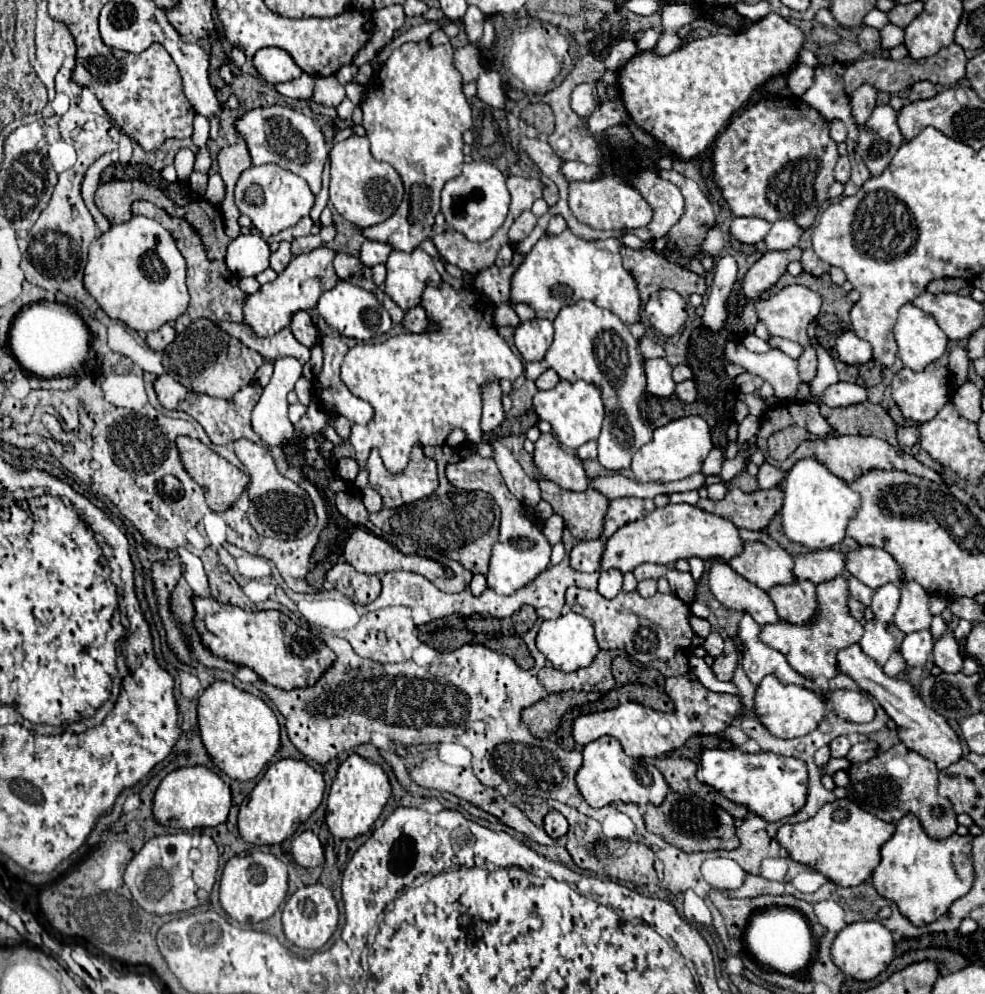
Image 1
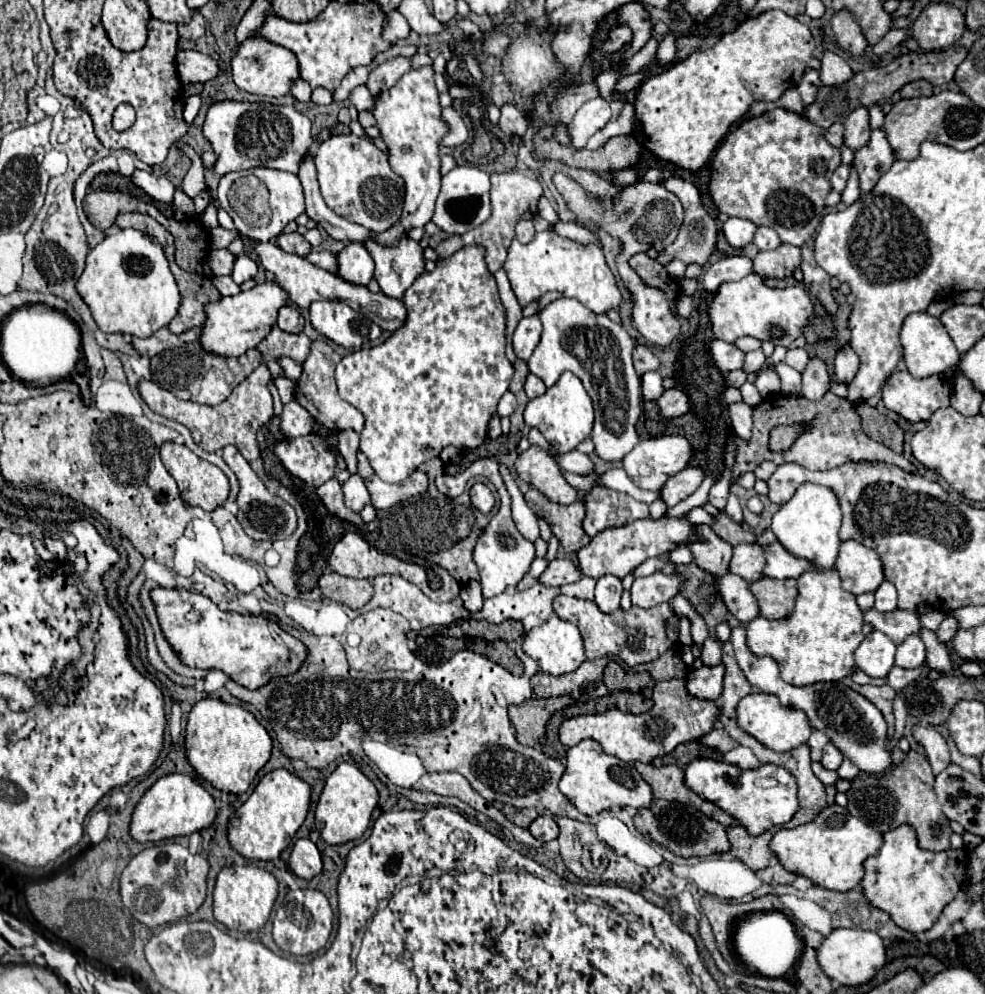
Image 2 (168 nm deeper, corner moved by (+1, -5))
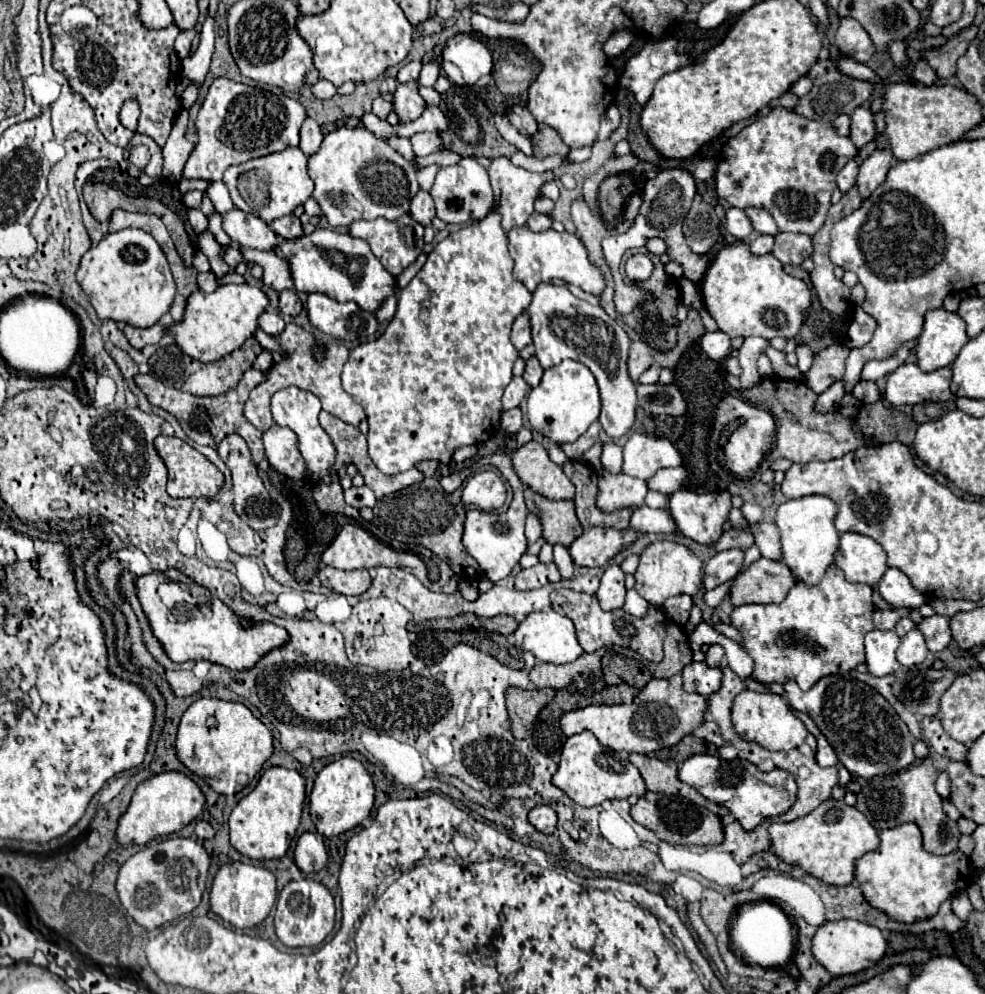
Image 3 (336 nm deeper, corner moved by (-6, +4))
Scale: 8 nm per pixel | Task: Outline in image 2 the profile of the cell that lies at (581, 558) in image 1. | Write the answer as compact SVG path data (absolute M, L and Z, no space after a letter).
M553 559L549 563L549 567L543 571L543 575L539 577L539 581L543 585L551 585L551 587L561 587L565 583L575 583L583 577L581 569L571 561L571 559Z

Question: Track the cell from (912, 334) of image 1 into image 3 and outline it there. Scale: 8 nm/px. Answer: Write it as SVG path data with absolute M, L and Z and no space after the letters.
M944 308L930 310L926 314L924 330L916 346L918 366L924 372L934 372L938 368L950 366L966 342L966 324L958 314Z

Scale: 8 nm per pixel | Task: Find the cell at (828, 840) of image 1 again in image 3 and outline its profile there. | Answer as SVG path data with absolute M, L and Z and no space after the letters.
M832 798L794 822L772 822L768 832L772 850L780 860L796 864L806 874L832 886L850 884L854 880L854 862L866 852L876 850L880 844L876 828L868 824L866 816L858 808L846 806L842 800Z

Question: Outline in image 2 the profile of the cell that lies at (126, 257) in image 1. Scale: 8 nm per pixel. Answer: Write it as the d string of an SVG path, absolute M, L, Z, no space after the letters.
M115 229L115 233L109 233L95 249L89 251L85 271L77 281L77 291L89 305L99 329L105 333L129 333L135 337L151 337L161 327L167 327L181 307L179 287L169 269L169 261L163 253L163 247L155 237L137 229Z

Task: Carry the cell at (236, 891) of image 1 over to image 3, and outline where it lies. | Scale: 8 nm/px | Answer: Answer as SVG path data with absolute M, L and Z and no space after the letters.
M232 862L218 870L214 876L212 888L210 888L210 908L216 916L220 916L224 922L248 930L260 924L272 910L276 902L276 878L270 870L262 866Z

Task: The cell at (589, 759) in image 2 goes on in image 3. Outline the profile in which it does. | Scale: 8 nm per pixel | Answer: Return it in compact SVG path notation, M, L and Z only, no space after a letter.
M580 732L570 736L560 752L558 770L552 776L552 784L564 790L576 804L580 806L596 806L604 800L614 798L630 798L630 796L644 796L644 780L636 768L632 768L628 760L628 752L614 752L604 748L592 732Z

